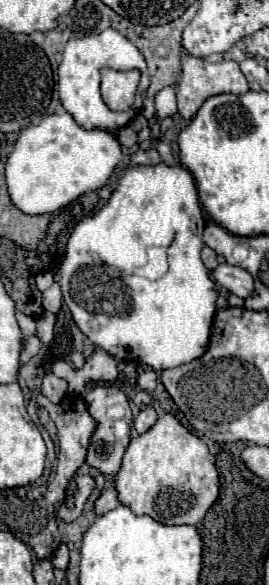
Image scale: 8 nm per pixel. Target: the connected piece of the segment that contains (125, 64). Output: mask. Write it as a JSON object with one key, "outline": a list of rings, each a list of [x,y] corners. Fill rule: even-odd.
{"outline":[[[105,29],[95,35],[85,35],[77,39],[69,39],[65,49],[63,49],[63,59],[59,63],[59,97],[63,107],[73,115],[73,119],[85,127],[85,129],[121,129],[129,125],[129,121],[139,113],[141,109],[141,93],[147,89],[147,65],[143,53],[117,29]],[[101,69],[117,69],[117,71],[129,71],[129,69],[139,69],[143,73],[141,89],[137,95],[137,101],[131,109],[115,113],[111,111],[99,93],[99,83],[101,83]]]}

